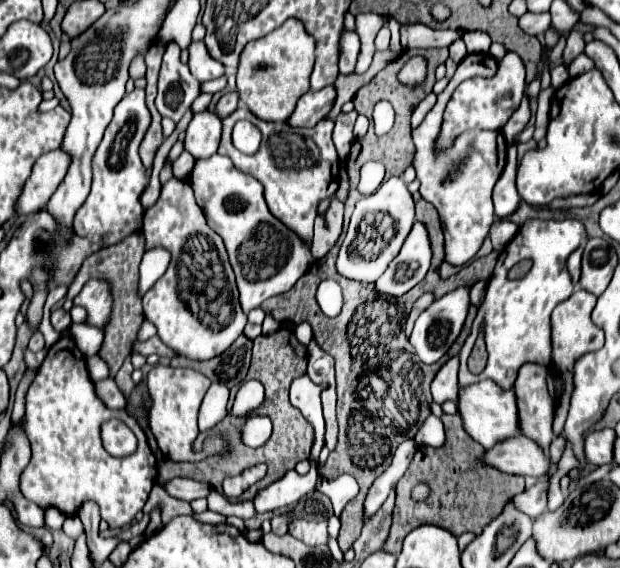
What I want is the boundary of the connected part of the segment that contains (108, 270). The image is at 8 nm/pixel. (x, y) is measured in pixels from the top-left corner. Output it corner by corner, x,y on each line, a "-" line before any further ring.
133,232
127,238
123,238
121,242
103,248
95,254
91,254
87,258
87,262
83,262
75,282
69,286
69,298
75,298
81,290
81,286
89,280
89,278
107,278
111,282
111,290
113,290
113,314
111,314
111,322
107,324
105,330
105,342
103,348
99,352
99,356
109,364
111,368
111,378
117,374
117,370
121,368
123,360
127,356
131,356
131,346
137,340
137,332
145,320
143,314
143,306
141,306
141,294
139,294
139,264
141,258
145,254
145,236
141,232

